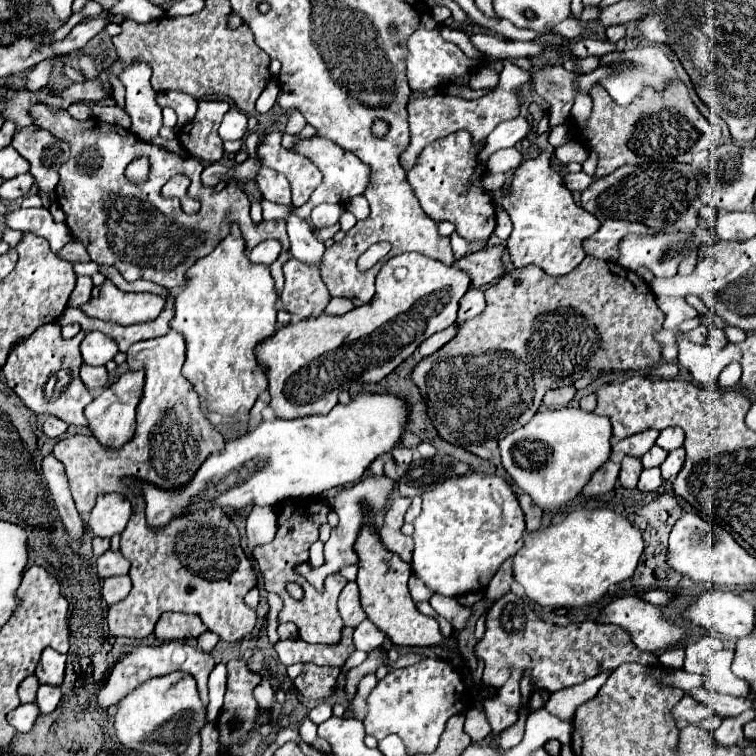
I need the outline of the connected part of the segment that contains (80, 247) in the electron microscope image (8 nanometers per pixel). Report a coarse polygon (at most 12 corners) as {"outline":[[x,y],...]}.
{"outline":[[75,239],[57,255],[71,263],[90,261],[86,247]]}

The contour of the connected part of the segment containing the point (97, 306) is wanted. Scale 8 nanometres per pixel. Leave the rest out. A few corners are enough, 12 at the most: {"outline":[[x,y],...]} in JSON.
{"outline":[[106,279],[80,309],[132,325],[156,319],[164,297],[124,293]]}

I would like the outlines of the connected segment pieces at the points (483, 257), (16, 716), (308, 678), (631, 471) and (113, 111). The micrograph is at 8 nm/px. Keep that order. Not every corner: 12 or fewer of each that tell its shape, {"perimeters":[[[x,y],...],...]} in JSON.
{"perimeters":[[[502,245],[460,259],[472,287],[486,289],[502,277]],[[36,703],[18,705],[8,713],[8,723],[16,731],[32,729],[40,715]],[[304,663],[292,683],[306,699],[334,693],[342,669]],[[624,457],[618,475],[622,487],[634,489],[642,473],[636,457]],[[119,106],[97,107],[95,116],[106,123],[131,128],[128,114]]]}

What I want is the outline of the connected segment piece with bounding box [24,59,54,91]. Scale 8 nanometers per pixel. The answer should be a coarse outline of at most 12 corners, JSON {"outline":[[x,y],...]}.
{"outline":[[52,59],[38,63],[26,75],[24,89],[38,91],[48,81]]}

